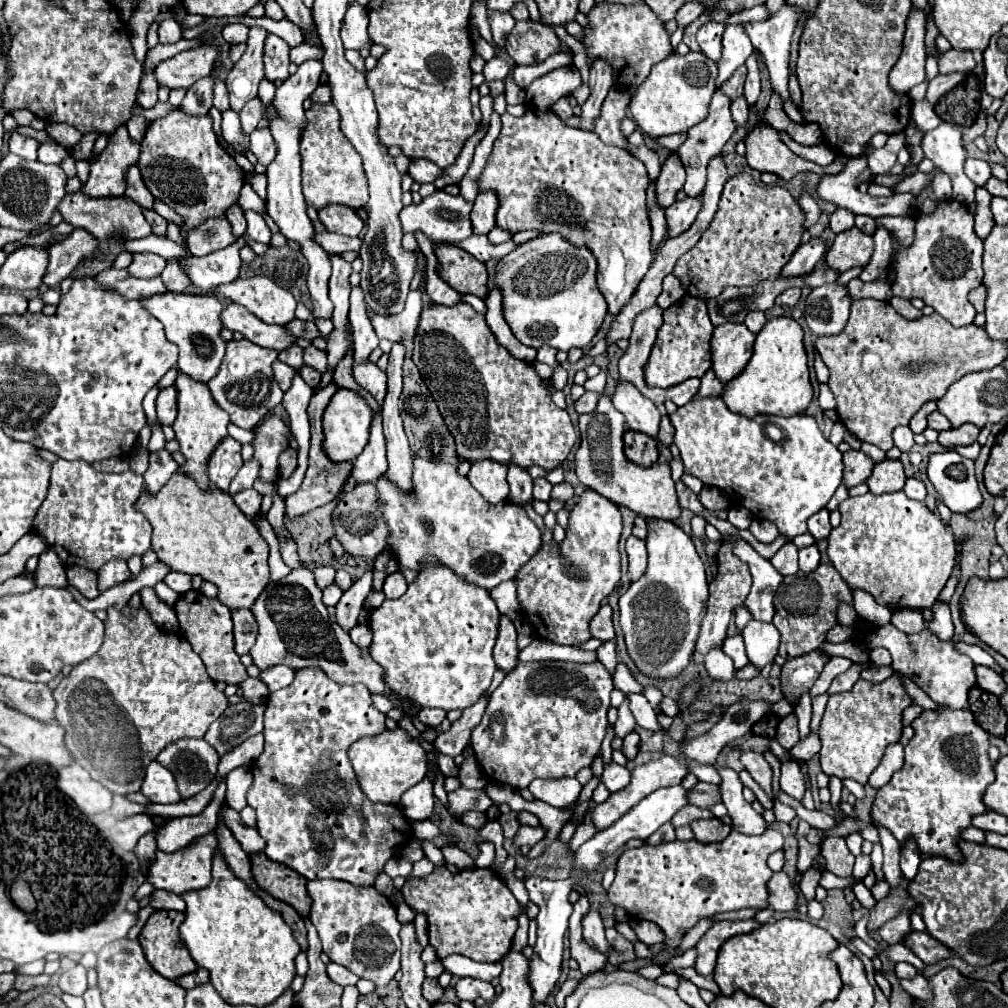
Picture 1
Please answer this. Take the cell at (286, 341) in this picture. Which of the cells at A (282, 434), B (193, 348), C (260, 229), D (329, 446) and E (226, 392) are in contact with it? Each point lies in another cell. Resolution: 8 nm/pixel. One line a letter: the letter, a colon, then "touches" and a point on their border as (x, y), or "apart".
A: apart
B: touches (221, 318)
C: apart
D: apart
E: touches (261, 345)

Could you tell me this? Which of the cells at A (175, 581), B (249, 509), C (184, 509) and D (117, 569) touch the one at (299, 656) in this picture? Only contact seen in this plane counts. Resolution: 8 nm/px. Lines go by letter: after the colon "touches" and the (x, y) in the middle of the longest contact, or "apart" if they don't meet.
A: apart
B: apart
C: touches (260, 595)
D: apart

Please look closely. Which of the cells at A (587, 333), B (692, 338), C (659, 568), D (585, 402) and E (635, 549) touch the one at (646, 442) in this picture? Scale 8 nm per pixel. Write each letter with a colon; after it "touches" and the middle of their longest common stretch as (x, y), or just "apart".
A: apart
B: apart
C: apart
D: apart
E: apart

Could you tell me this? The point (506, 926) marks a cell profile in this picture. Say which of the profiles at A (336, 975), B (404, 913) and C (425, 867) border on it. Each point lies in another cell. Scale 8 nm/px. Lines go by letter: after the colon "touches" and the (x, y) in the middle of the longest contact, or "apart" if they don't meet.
A: apart
B: touches (406, 903)
C: touches (423, 876)

